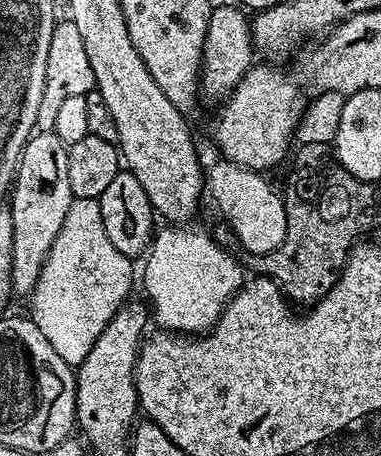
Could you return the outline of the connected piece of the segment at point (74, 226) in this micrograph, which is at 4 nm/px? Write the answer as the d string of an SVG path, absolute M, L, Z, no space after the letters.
M96 197L76 198L67 211L67 217L63 219L63 227L59 227L59 235L55 235L55 243L51 243L51 251L43 263L37 285L27 301L30 309L28 312L35 327L43 331L47 343L55 347L55 355L59 355L63 363L74 367L81 365L83 359L87 359L87 351L95 347L95 339L103 335L103 327L111 323L111 315L119 311L122 303L130 300L132 293L129 292L133 289L133 265L134 262L125 257L123 251L118 251L111 239L107 239L100 200Z

